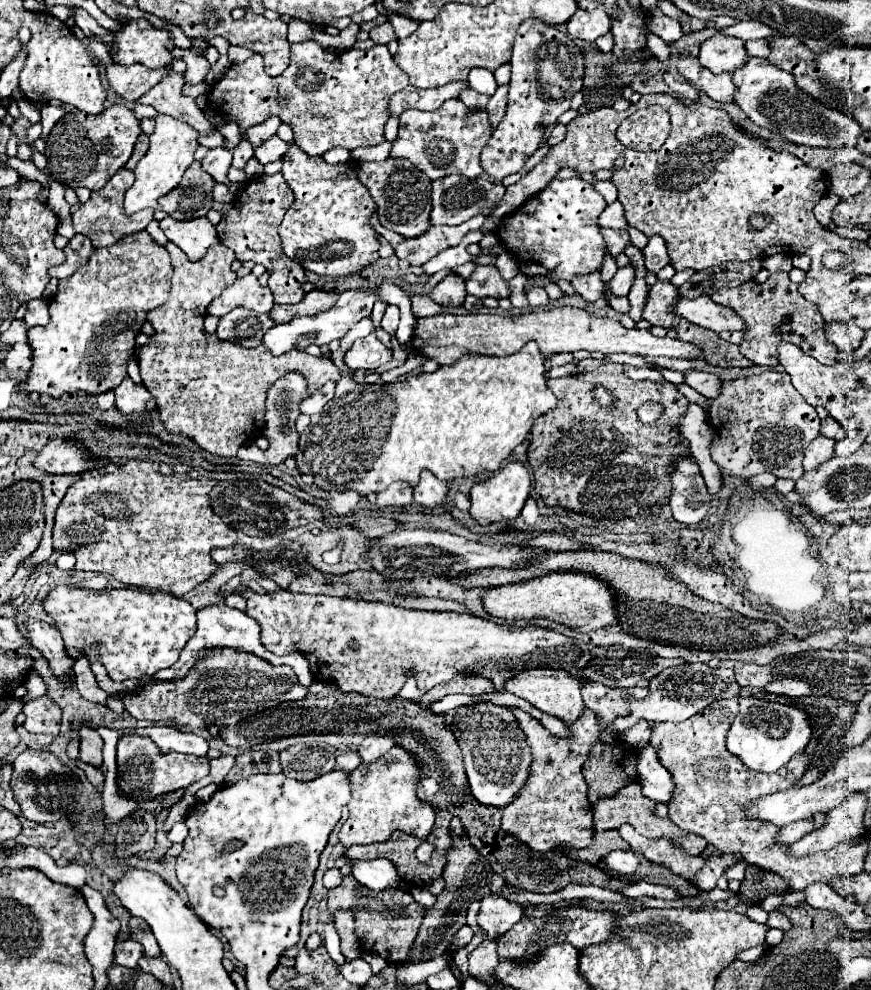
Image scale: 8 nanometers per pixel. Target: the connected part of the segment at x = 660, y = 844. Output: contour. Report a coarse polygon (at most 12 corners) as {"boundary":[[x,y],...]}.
{"boundary":[[626,823],[622,839],[634,853],[692,881],[702,855],[686,855],[672,839],[648,839]]}

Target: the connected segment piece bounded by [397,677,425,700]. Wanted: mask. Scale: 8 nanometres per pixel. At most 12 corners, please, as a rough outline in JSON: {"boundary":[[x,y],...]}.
{"boundary":[[414,677],[407,679],[397,697],[417,700],[424,693],[417,688]]}

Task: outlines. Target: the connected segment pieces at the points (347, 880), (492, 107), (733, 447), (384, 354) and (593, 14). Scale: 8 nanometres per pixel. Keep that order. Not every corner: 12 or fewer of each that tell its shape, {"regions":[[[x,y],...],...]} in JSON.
{"regions":[[[352,875],[328,911],[352,911],[364,953],[412,959],[426,909],[404,889],[372,891]],[[500,85],[486,107],[498,125],[508,109],[508,85]],[[786,371],[722,381],[710,455],[800,479],[820,417]],[[376,333],[354,341],[344,363],[350,369],[380,369],[392,349]],[[604,5],[578,9],[568,21],[570,37],[596,41],[612,27]]]}

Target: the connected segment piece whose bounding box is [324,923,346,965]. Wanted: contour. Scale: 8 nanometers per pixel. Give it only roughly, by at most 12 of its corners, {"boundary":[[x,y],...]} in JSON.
{"boundary":[[332,923],[324,925],[324,945],[338,965],[346,961]]}

